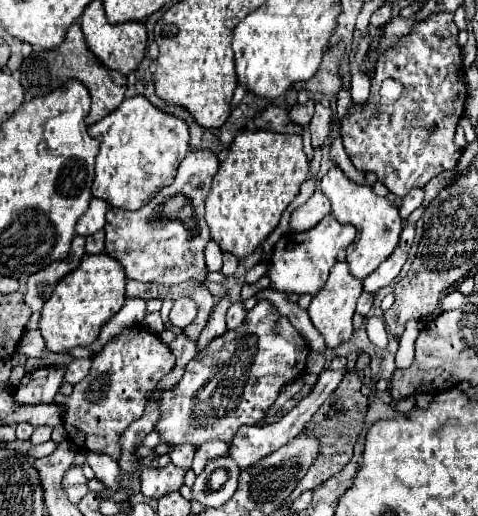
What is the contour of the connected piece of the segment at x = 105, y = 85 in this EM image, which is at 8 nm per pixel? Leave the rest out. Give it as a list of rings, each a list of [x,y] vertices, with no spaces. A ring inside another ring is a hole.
[[[73,23],[63,39],[63,43],[55,49],[45,51],[33,51],[21,65],[21,85],[31,97],[47,95],[55,89],[62,87],[69,79],[79,79],[91,93],[91,111],[85,117],[87,125],[93,125],[101,121],[105,115],[109,115],[115,107],[121,105],[127,89],[127,77],[119,71],[113,71],[105,67],[87,47],[81,25]]]

